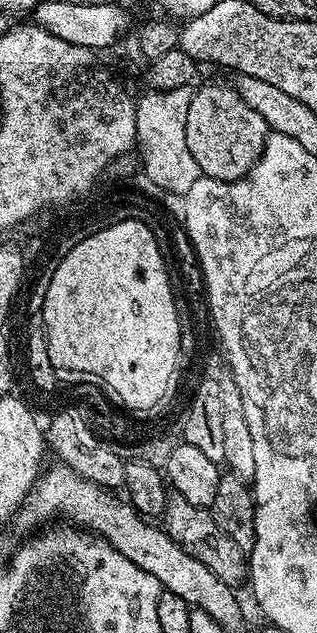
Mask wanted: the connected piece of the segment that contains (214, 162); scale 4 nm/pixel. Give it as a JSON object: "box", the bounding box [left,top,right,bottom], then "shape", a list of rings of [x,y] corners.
{"box":[185,83,269,183],"shape":[[[207,83],[204,87],[198,87],[194,88],[189,101],[189,113],[185,113],[185,141],[189,144],[189,153],[193,153],[193,161],[197,161],[200,176],[226,183],[244,179],[267,144],[269,128],[265,117],[261,117],[257,109],[249,109],[249,105],[245,105],[243,98],[235,92],[234,86]]]}

